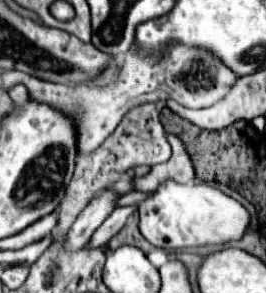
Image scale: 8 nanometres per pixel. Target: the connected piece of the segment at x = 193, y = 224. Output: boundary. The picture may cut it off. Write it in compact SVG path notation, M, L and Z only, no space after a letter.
M169 178L161 182L151 196L139 202L139 232L153 246L167 250L239 240L245 234L249 220L249 212L237 200L203 180L181 184Z

